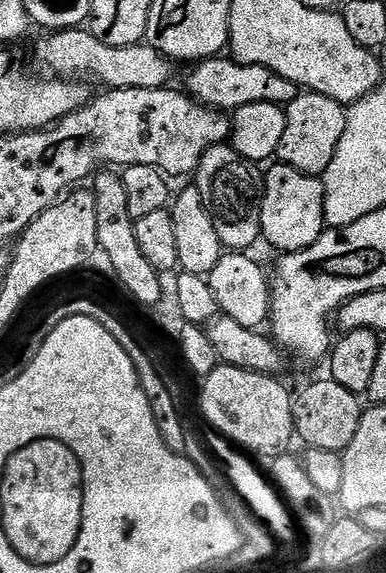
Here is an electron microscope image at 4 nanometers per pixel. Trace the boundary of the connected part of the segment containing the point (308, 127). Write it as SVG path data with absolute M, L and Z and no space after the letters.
M305 91L298 93L285 107L285 120L287 125L276 158L304 175L324 176L327 165L331 165L331 157L335 157L335 149L339 149L339 137L343 137L347 125L346 108L339 101L331 101L331 97Z

